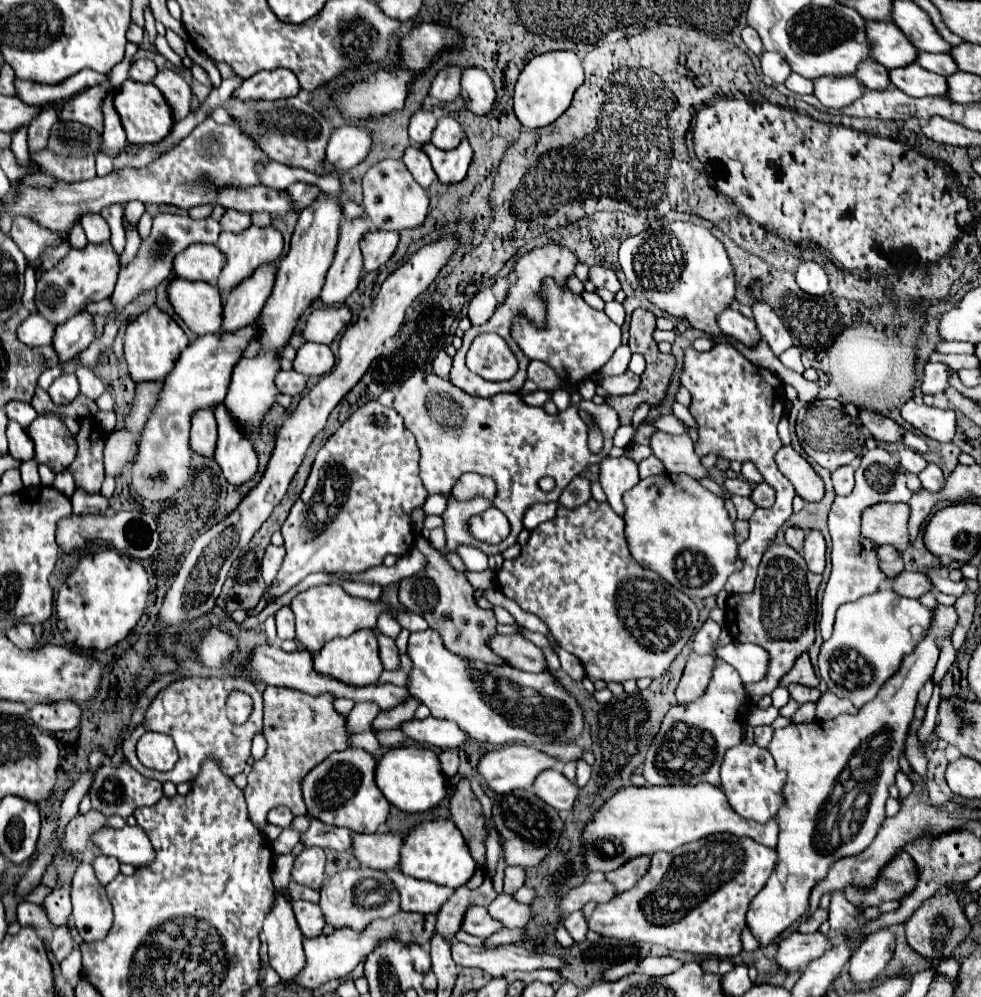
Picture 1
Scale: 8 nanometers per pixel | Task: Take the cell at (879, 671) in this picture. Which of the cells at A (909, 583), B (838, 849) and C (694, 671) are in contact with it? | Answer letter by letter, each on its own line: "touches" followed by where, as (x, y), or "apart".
A: touches (902, 595)
B: touches (895, 672)
C: apart

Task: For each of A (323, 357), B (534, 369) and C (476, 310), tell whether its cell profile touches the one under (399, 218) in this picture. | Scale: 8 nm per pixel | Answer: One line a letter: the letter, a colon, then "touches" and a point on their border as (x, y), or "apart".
A: apart
B: apart
C: apart

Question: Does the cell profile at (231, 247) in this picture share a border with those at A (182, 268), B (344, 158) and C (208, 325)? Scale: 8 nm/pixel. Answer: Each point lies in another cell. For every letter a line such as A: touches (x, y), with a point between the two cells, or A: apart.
A: touches (224, 262)
B: apart
C: touches (219, 291)

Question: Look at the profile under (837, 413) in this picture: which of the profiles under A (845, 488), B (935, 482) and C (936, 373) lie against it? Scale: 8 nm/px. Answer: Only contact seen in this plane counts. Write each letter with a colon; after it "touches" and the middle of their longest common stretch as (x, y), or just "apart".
A: touches (839, 466)
B: apart
C: apart

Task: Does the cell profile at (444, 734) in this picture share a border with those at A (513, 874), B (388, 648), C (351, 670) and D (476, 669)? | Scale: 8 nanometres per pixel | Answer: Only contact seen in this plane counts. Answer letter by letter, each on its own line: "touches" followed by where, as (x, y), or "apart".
A: apart
B: apart
C: apart
D: touches (455, 723)

